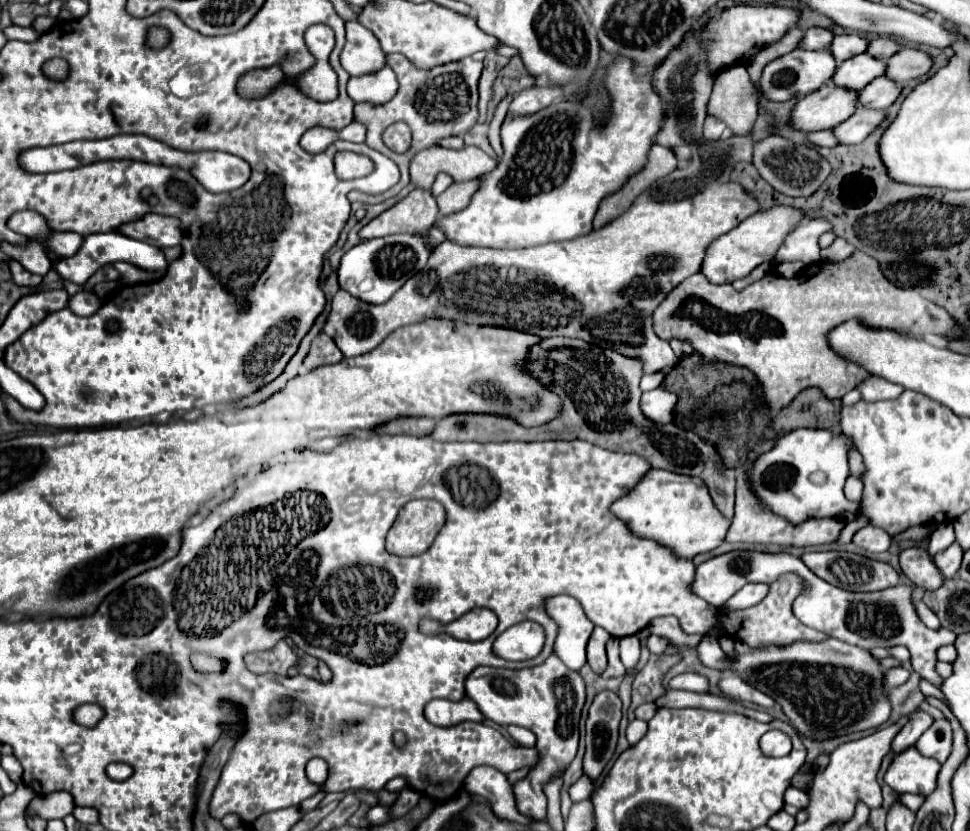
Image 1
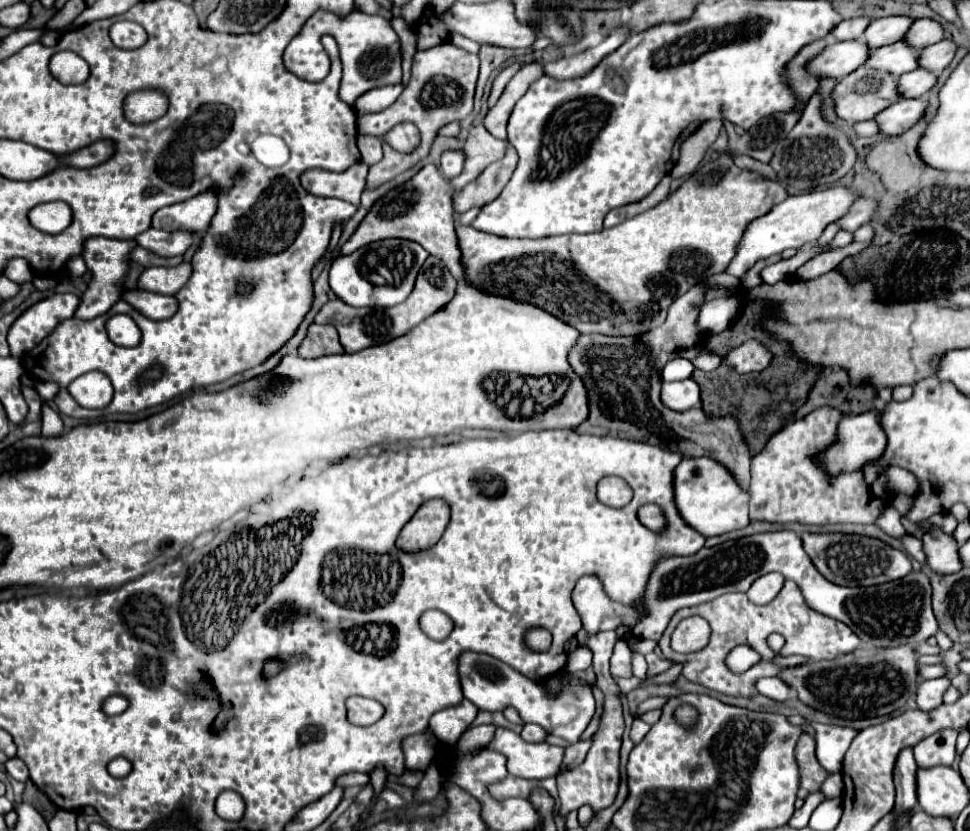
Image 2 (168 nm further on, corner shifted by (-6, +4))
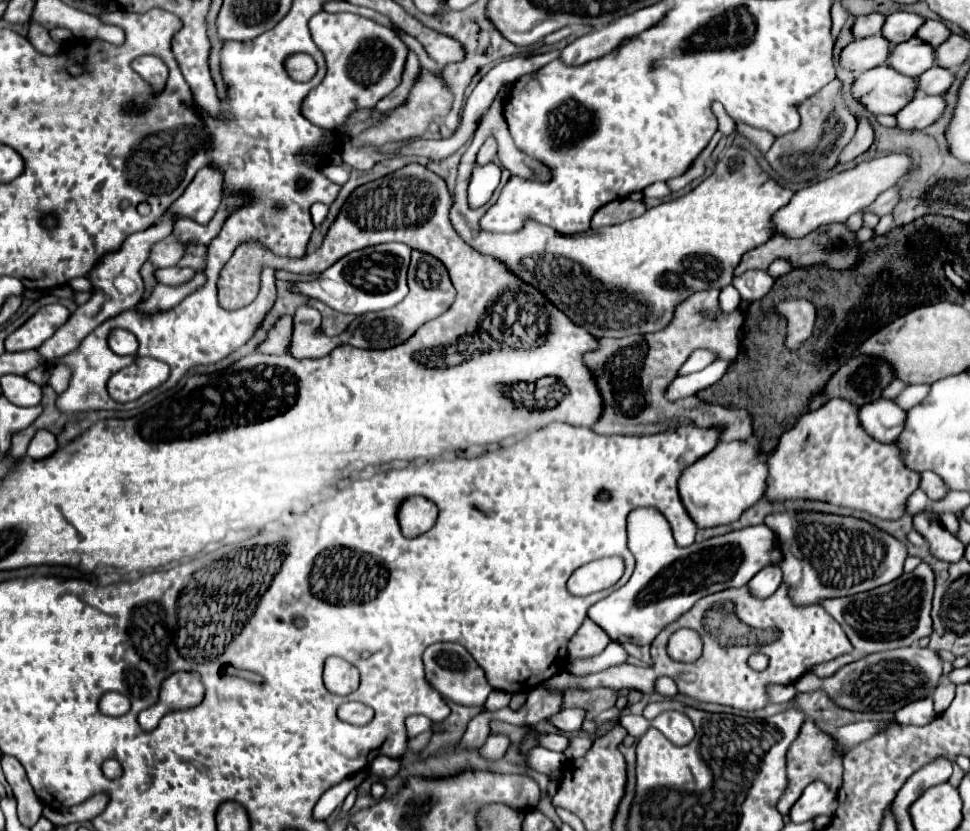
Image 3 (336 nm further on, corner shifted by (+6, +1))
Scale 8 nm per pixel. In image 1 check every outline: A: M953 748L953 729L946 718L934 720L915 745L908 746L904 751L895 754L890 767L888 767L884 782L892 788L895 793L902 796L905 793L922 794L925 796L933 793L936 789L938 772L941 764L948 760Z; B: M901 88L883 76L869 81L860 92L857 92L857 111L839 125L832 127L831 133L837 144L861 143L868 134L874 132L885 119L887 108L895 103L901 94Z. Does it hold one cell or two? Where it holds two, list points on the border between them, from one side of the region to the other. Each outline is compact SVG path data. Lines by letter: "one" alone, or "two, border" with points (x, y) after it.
A: two, border (914, 746), (925, 756), (933, 756), (941, 763)
B: two, border (858, 108), (883, 109), (885, 111)

